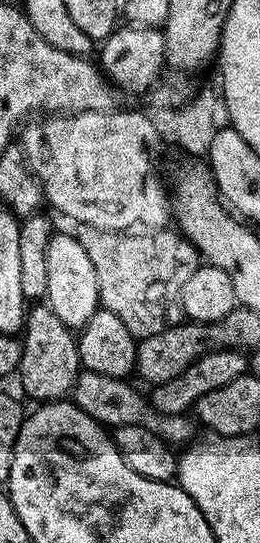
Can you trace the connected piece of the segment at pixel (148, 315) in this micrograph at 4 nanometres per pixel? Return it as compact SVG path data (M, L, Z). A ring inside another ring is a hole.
M81 224L73 229L73 235L81 247L85 247L93 263L93 271L97 271L100 306L113 311L136 339L157 335L184 320L179 292L201 264L199 253L187 238L178 231L170 233L169 230L159 227L154 231L110 233Z

